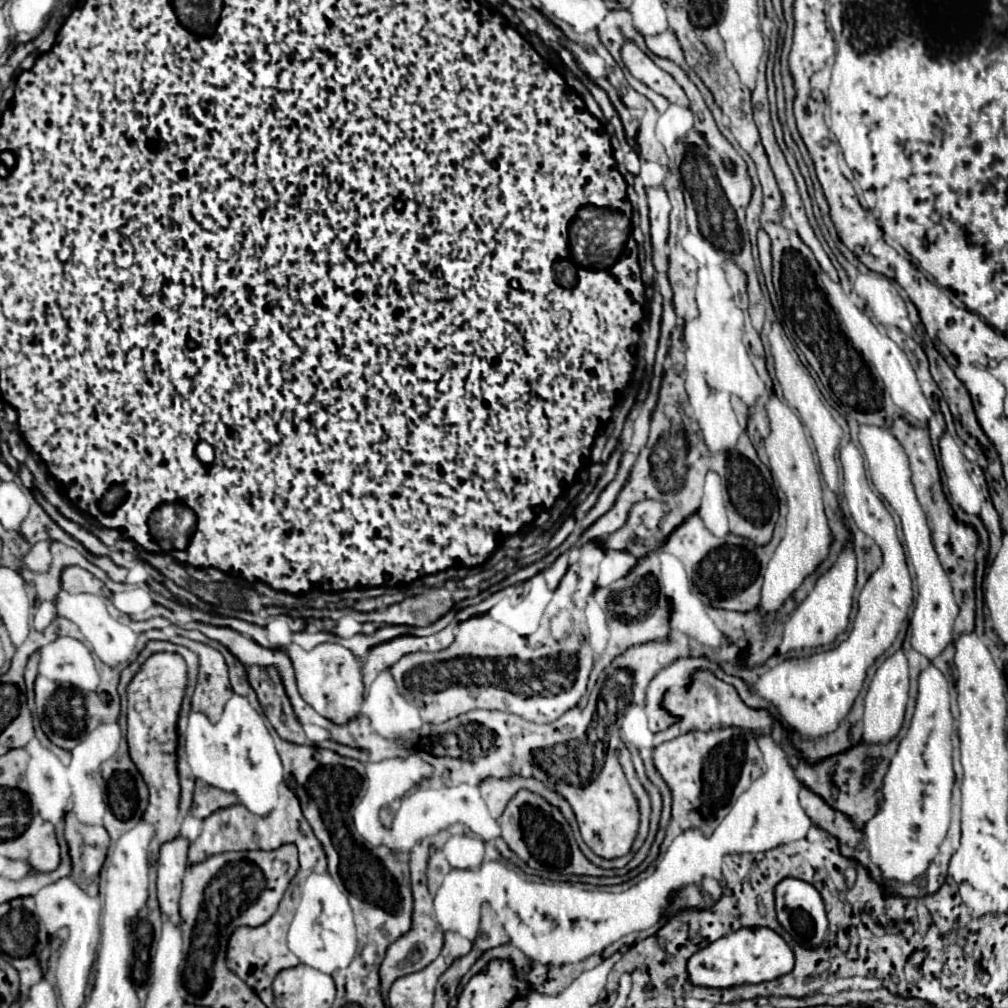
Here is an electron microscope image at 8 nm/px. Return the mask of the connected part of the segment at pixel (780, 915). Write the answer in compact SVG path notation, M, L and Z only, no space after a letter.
M783 879L775 889L775 907L777 907L777 921L781 923L781 927L805 949L815 949L825 941L827 935L825 905L813 885L799 879Z

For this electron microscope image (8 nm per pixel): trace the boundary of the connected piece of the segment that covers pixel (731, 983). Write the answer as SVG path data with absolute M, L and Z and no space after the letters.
M767 927L739 929L733 931L707 947L699 949L689 957L687 973L689 981L697 987L713 987L713 989L729 989L743 983L763 983L773 981L793 969L793 951L789 945Z

